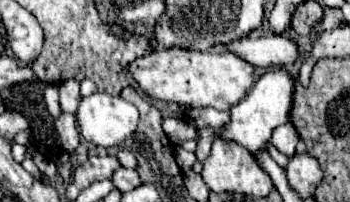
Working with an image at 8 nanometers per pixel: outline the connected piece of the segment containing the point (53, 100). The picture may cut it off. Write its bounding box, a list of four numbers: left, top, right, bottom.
[44,85,60,117]

